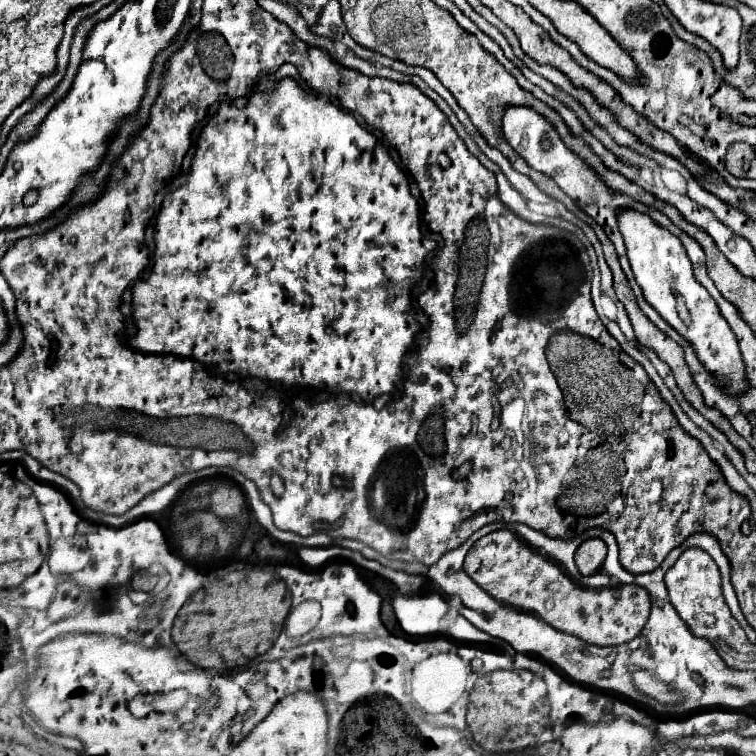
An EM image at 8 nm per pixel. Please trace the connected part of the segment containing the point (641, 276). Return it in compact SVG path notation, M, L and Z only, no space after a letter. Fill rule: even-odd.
M631 209L619 213L619 229L625 237L627 257L645 301L653 305L653 309L657 309L657 313L687 343L691 343L697 359L713 375L713 383L717 387L721 387L727 395L747 393L749 381L745 379L745 361L741 357L735 333L721 317L717 303L711 299L707 289L695 279L681 241L667 229L655 225L647 215Z

